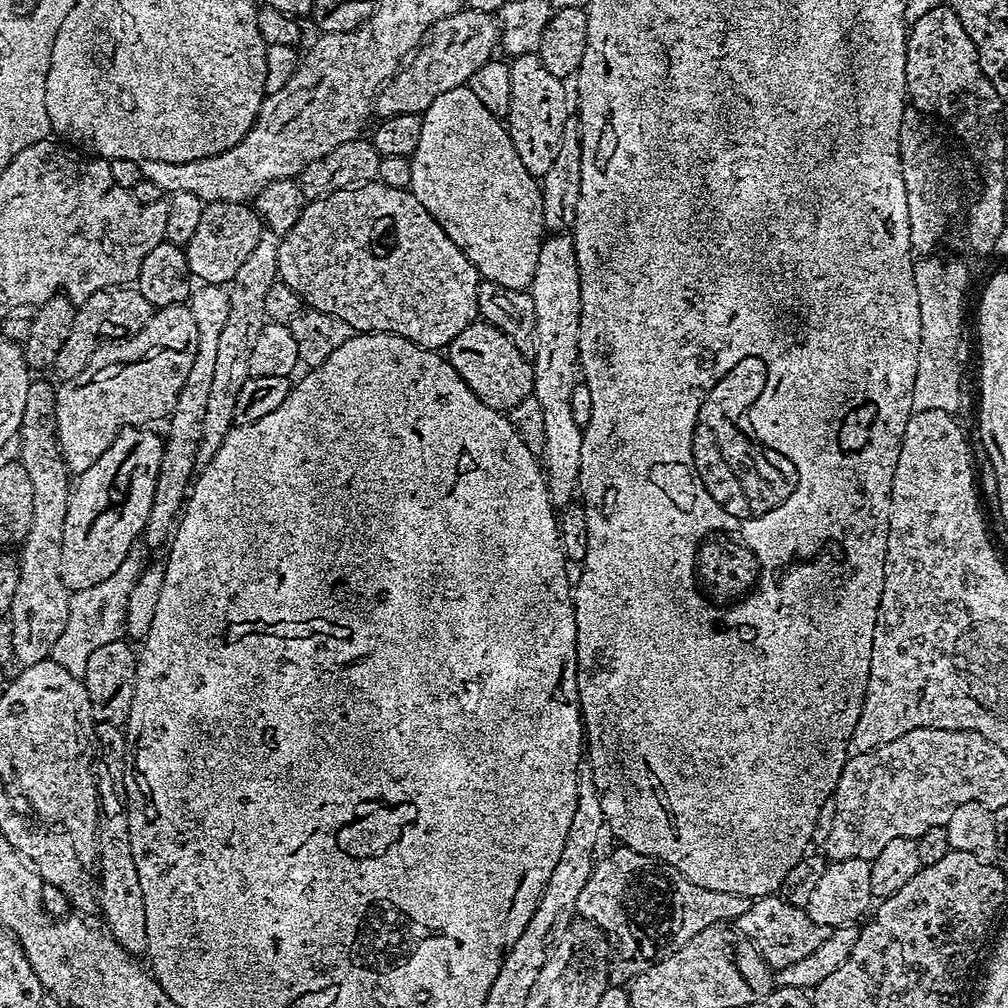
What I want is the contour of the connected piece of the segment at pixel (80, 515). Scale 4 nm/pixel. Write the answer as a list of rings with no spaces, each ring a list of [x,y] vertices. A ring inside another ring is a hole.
[[[148,426],[123,428],[114,438],[114,442],[90,466],[90,470],[79,473],[80,480],[71,485],[68,494],[68,509],[66,510],[66,522],[62,530],[62,562],[60,573],[62,582],[68,587],[69,593],[90,590],[90,586],[98,586],[98,582],[106,582],[118,566],[126,558],[132,544],[141,539],[146,518],[150,518],[150,506],[154,502],[154,486],[158,482],[158,474],[162,466],[162,454],[164,453],[164,440]]]

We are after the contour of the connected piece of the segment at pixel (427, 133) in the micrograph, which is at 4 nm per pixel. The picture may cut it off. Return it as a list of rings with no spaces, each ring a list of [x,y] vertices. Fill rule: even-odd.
[[[465,86],[446,90],[422,114],[422,138],[418,142],[412,161],[411,192],[426,206],[426,210],[446,230],[450,242],[470,258],[485,280],[493,280],[507,288],[527,289],[538,266],[538,250],[546,236],[542,218],[542,194],[537,177],[522,166],[518,150],[508,137],[501,117],[490,114],[478,97]]]

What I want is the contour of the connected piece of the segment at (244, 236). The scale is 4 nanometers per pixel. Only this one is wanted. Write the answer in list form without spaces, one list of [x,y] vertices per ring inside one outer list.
[[[216,200],[213,204],[205,204],[194,236],[184,248],[189,273],[197,281],[200,279],[201,285],[231,285],[234,274],[238,274],[242,262],[246,262],[246,257],[254,251],[254,246],[258,246],[258,238],[265,230],[259,212],[247,203]]]

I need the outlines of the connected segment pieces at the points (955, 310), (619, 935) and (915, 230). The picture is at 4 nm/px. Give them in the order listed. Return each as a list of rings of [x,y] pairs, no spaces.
[[[920,258],[912,265],[914,286],[918,286],[918,310],[922,318],[922,342],[918,346],[918,374],[914,374],[915,411],[946,410],[953,414],[960,408],[960,347],[964,344],[964,299],[968,296],[968,268],[960,260]]]
[[[616,846],[609,856],[602,856],[593,863],[590,878],[586,886],[582,886],[582,894],[578,894],[576,899],[574,912],[579,919],[589,920],[590,923],[598,925],[612,939],[608,969],[609,985],[627,985],[651,964],[665,960],[670,954],[686,946],[686,942],[690,942],[694,934],[702,934],[702,930],[707,928],[734,922],[742,914],[746,914],[748,909],[749,897],[726,894],[722,890],[706,890],[687,880],[681,872],[675,872],[669,864],[661,864],[652,856],[643,856],[623,846]]]
[[[905,107],[900,131],[900,165],[902,182],[906,182],[906,210],[910,210],[910,242],[916,254],[932,254],[936,243],[948,232],[956,211],[960,208],[960,196],[952,185],[952,172],[944,161],[944,148],[932,133],[923,112]]]

